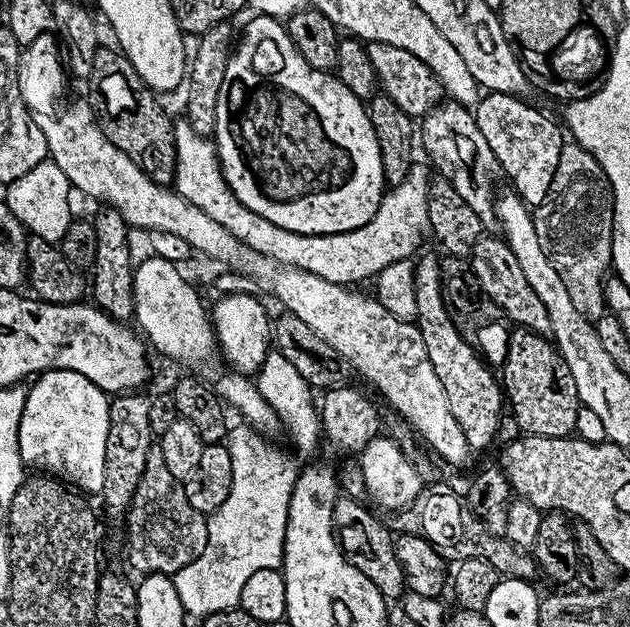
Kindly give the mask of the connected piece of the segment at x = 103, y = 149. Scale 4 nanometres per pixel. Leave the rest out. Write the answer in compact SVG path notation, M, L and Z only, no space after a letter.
M52 32L42 33L35 41L28 44L21 52L20 63L17 66L17 80L19 81L21 99L29 110L33 123L43 129L43 137L47 137L49 146L48 158L69 178L70 188L82 191L93 199L102 199L102 204L108 205L112 210L118 211L130 228L142 227L145 233L151 231L163 231L175 233L177 237L183 237L194 252L202 251L209 259L222 263L222 268L236 271L239 274L249 275L253 279L260 280L266 287L273 290L273 295L282 303L284 310L301 321L319 334L336 353L342 354L353 366L358 376L365 378L367 382L374 383L377 391L386 399L388 406L402 416L414 428L416 434L431 448L432 454L438 460L446 459L449 463L461 467L469 459L471 448L467 437L463 437L463 429L459 429L459 421L451 413L451 405L447 405L447 393L443 393L443 385L435 374L435 368L431 365L431 357L427 357L427 345L423 345L423 337L419 333L416 322L408 319L395 317L387 309L383 309L381 302L375 298L369 299L360 295L357 289L343 283L332 283L315 273L307 273L298 267L286 267L268 259L263 253L248 247L243 241L239 241L219 221L207 217L203 209L191 205L178 195L176 190L168 186L156 183L127 153L115 149L111 141L101 132L95 122L93 108L88 102L68 103L65 100L65 87L62 77L65 74L63 59L59 57L58 38Z

